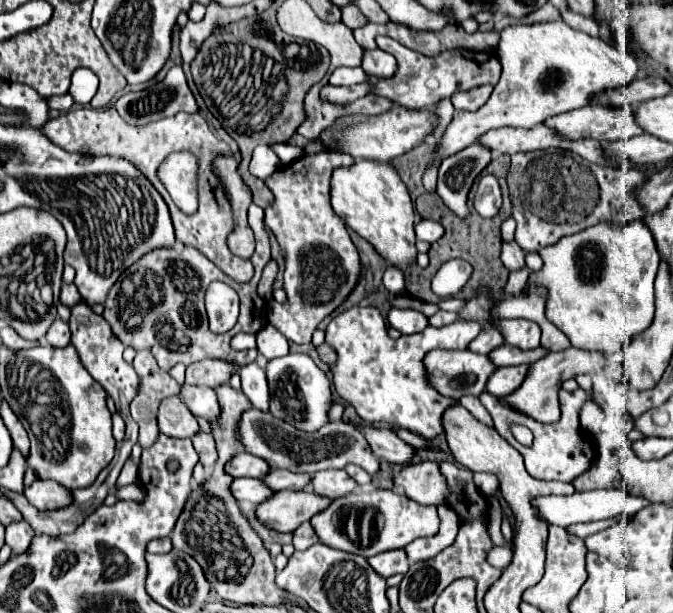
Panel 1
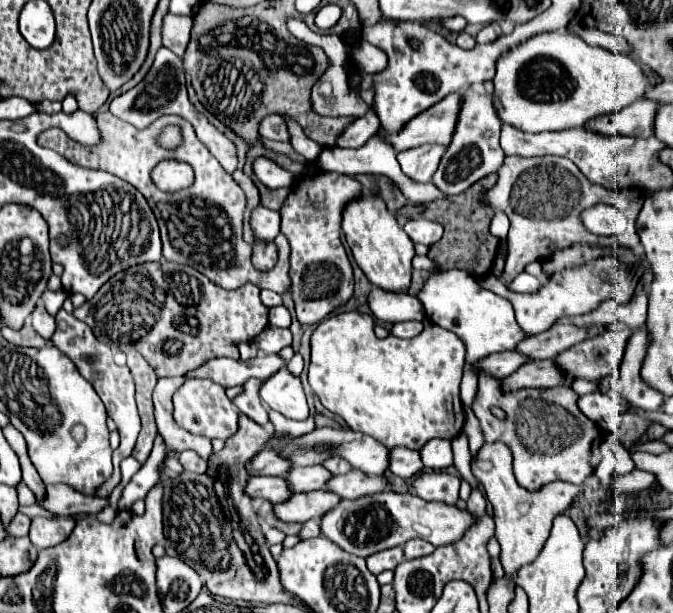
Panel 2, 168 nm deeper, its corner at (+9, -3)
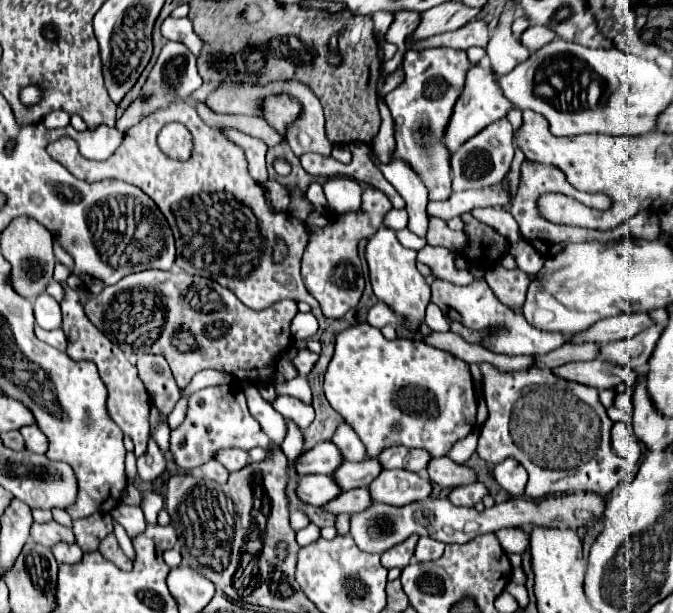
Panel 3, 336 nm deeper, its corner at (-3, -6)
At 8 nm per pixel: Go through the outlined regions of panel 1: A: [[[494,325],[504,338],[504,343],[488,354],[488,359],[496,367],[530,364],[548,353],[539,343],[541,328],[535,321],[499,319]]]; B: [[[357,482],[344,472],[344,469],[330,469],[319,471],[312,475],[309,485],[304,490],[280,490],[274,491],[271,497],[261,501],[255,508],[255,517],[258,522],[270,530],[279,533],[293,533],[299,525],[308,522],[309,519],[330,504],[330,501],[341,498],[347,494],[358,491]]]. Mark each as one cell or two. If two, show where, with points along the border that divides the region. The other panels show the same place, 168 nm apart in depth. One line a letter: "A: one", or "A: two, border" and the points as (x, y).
A: two, border (504, 343), (522, 350), (528, 350), (540, 345)
B: two, border (304, 490), (313, 491), (330, 500)

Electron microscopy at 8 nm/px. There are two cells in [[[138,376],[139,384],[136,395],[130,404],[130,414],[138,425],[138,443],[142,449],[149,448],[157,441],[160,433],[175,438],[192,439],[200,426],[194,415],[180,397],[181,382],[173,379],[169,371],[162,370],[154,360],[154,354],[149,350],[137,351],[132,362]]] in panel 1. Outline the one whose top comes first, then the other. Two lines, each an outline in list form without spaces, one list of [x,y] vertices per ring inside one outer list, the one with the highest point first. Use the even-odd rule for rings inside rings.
[[[149,350],[137,351],[132,365],[138,376],[139,384],[136,395],[130,404],[130,414],[133,420],[137,422],[138,443],[142,449],[144,449],[153,445],[160,434],[158,427],[158,409],[162,400],[173,396],[180,396],[182,385],[181,382],[176,381],[176,379],[173,379],[172,376],[169,375],[169,371],[162,370],[161,367],[159,367],[154,360],[154,354]]]
[[[180,396],[162,400],[158,409],[158,427],[160,433],[175,438],[192,439],[200,426],[194,415]]]

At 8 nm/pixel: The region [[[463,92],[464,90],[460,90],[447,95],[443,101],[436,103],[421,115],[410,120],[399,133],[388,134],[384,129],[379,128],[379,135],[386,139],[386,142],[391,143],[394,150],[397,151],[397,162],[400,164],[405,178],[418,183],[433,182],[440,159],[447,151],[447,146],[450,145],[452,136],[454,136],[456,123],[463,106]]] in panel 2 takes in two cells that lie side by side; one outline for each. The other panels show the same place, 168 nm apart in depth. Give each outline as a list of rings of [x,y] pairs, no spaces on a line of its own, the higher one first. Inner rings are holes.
[[[460,90],[447,95],[443,101],[410,120],[399,133],[388,134],[379,128],[379,135],[391,143],[397,152],[427,144],[439,144],[447,148],[463,106],[463,92]]]
[[[427,144],[412,149],[397,152],[397,162],[402,174],[412,182],[433,182],[433,176],[438,168],[440,159],[447,148],[439,144]]]

